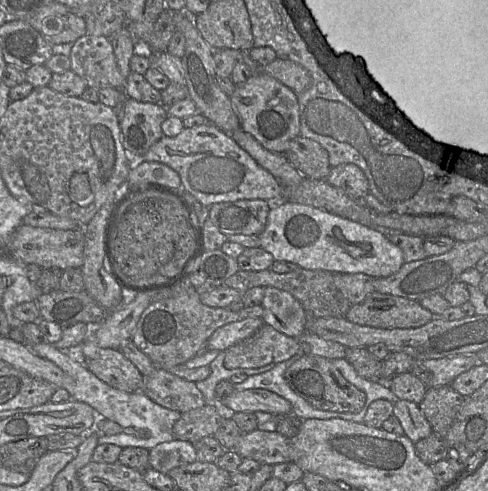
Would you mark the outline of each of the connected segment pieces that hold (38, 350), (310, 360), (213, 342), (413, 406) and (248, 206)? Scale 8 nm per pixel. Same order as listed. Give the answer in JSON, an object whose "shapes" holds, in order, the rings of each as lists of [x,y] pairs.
{"shapes":[[[[49,343],[27,347],[32,353],[53,362],[63,371],[64,380],[61,388],[68,391],[70,400],[88,404],[93,408],[98,419],[113,421],[121,427],[121,433],[100,436],[98,439],[99,444],[114,444],[121,449],[140,447],[151,450],[158,444],[175,439],[173,427],[181,417],[181,413],[158,405],[142,390],[127,393],[111,387],[89,371],[85,364],[72,352],[60,350]]],[[[302,356],[286,370],[285,380],[297,395],[319,410],[359,413],[366,402],[366,394],[348,382],[331,360],[321,356]]],[[[245,318],[218,328],[207,341],[209,350],[225,351],[229,347],[251,337],[262,326],[262,318]]],[[[397,400],[394,403],[393,414],[400,421],[405,436],[414,444],[433,432],[432,426],[422,414],[419,405],[414,402]]],[[[266,200],[221,202],[209,207],[209,220],[226,236],[260,235],[272,204]]]]}

